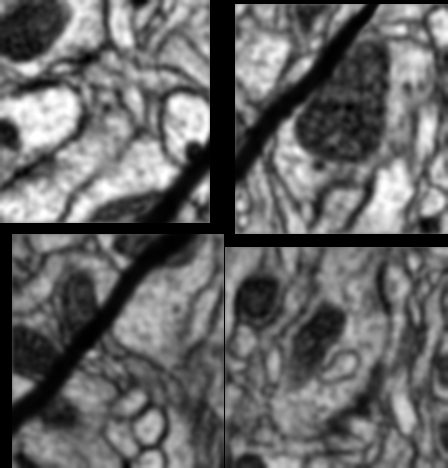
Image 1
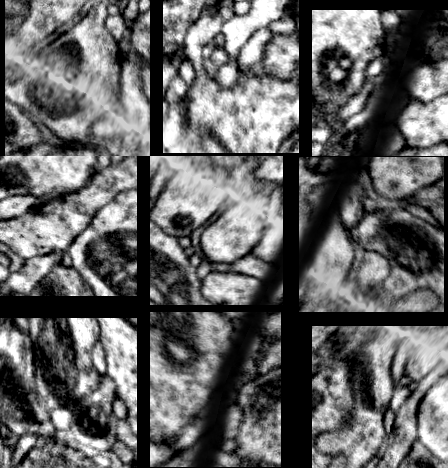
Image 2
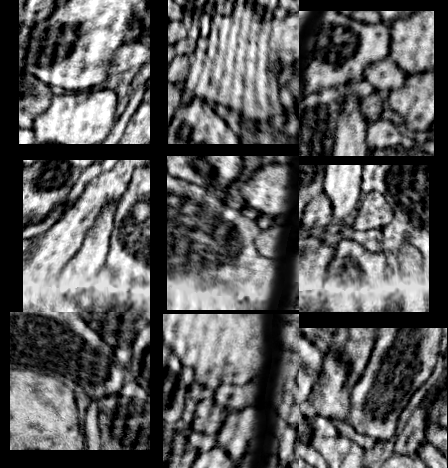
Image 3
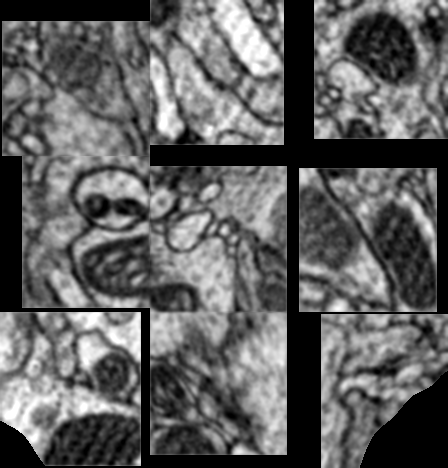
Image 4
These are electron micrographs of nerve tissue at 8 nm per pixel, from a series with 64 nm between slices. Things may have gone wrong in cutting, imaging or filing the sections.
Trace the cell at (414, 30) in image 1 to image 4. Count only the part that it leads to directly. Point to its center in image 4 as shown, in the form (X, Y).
(266, 14)

